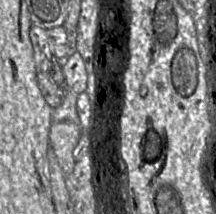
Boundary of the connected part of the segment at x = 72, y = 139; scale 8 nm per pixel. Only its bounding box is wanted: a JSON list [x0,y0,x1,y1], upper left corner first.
[49,121,81,176]

